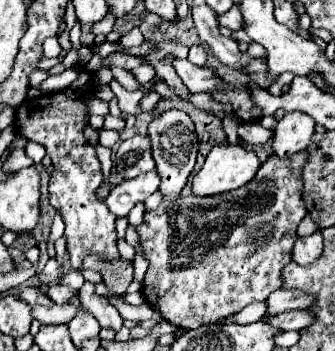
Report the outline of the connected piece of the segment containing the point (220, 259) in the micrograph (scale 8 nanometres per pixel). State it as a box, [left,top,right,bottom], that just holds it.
[136,151,308,329]

